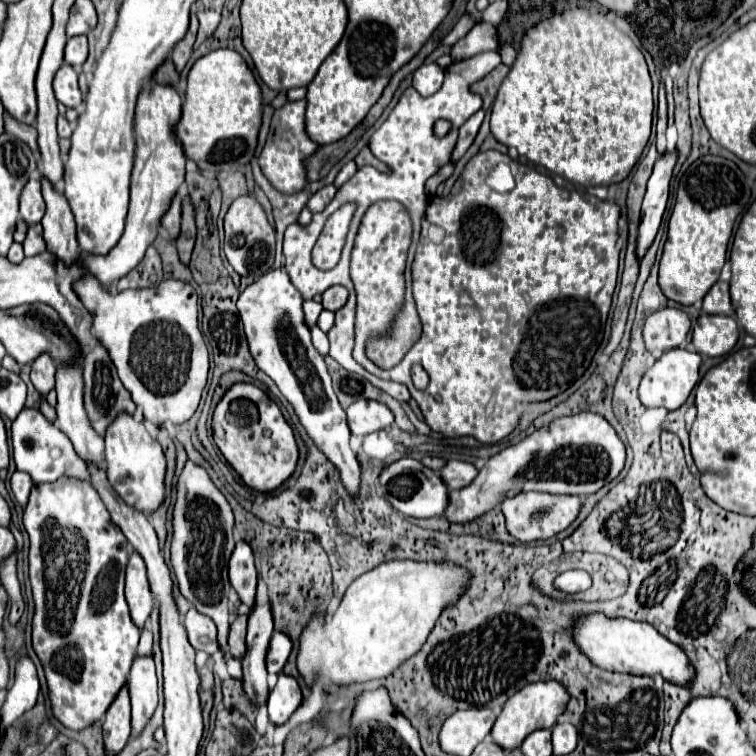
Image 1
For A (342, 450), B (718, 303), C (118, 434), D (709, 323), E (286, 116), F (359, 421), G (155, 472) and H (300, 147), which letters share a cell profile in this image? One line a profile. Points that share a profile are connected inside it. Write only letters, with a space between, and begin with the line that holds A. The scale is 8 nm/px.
A
B
C G
D
E H
F

